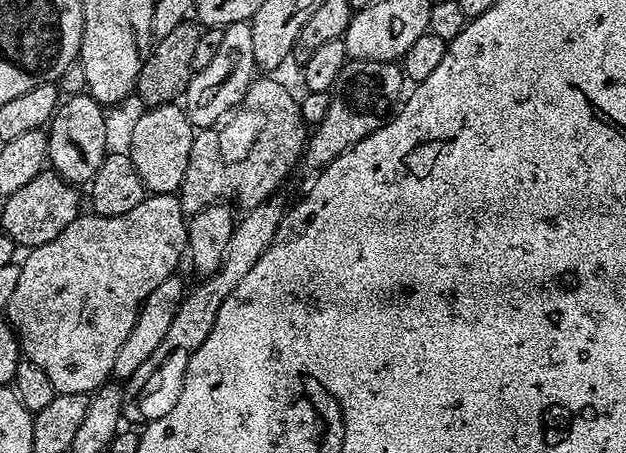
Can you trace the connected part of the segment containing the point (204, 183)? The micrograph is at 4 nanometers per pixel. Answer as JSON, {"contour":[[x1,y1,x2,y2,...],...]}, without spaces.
{"contour":[[258,76,250,83,248,92,240,100,240,104,234,107,232,113,217,128,202,128,195,133,194,143,192,144,192,156,188,156,188,172,184,172,184,180,182,181,182,189,180,191,180,201,183,210,187,215,193,216,201,212,206,206,213,206,218,203,233,204,235,207,243,206,243,211,250,211,256,208,264,200,275,197,279,193,278,190,286,182,286,177,297,168,298,162,303,161,306,153,306,144,308,141,308,124,302,118,302,107,297,97,290,95,290,90,282,82,277,82,274,76]]}

